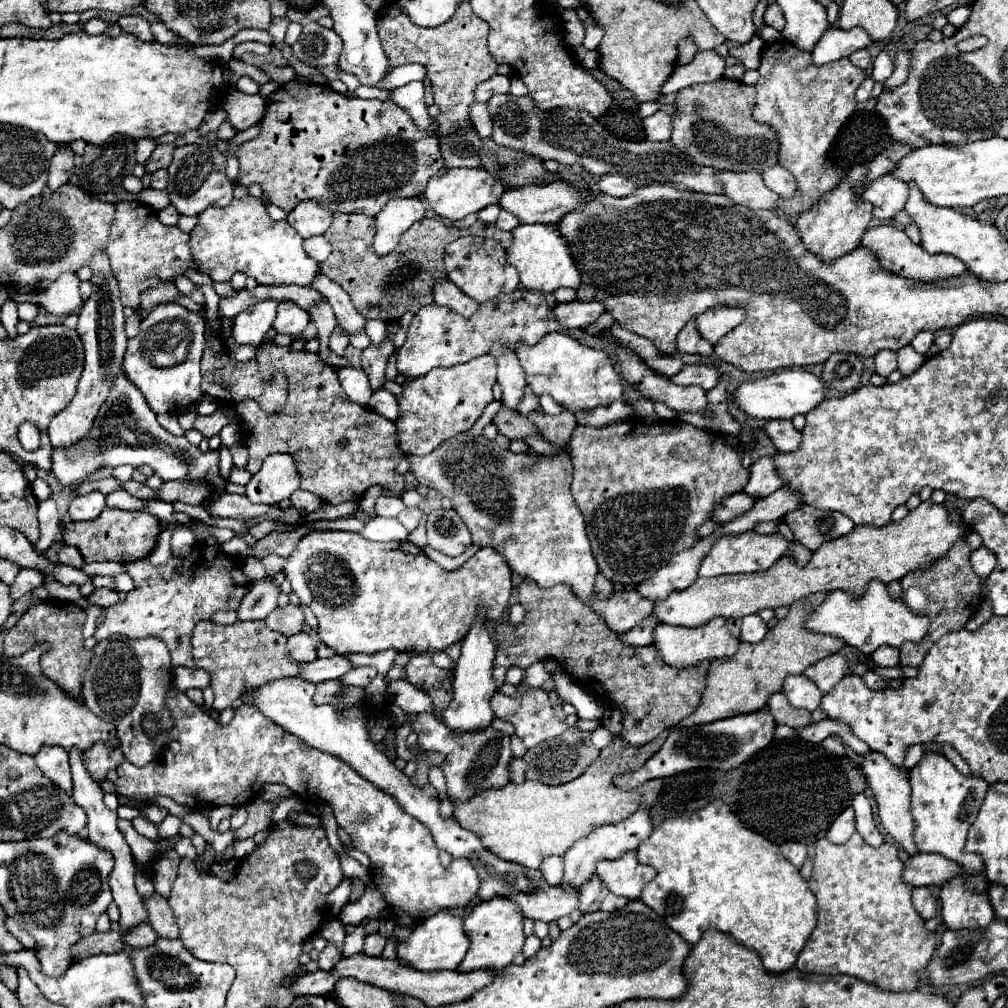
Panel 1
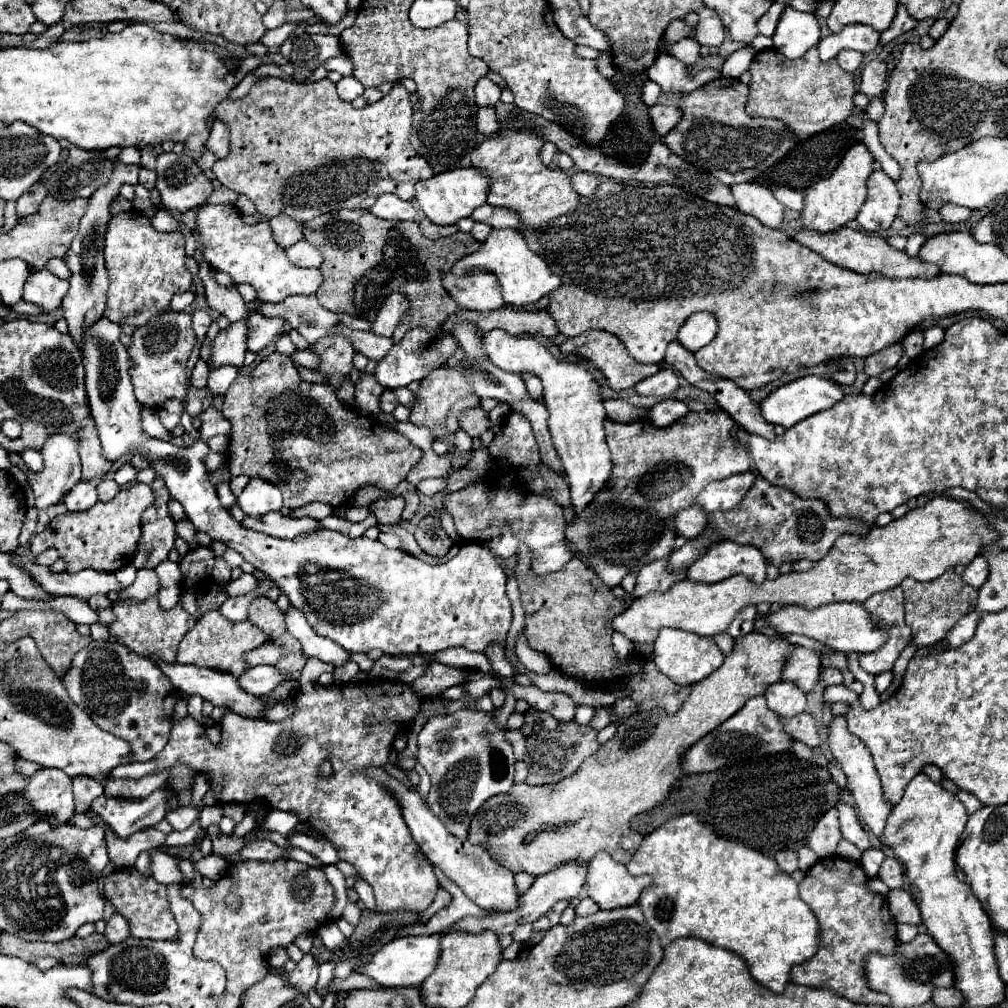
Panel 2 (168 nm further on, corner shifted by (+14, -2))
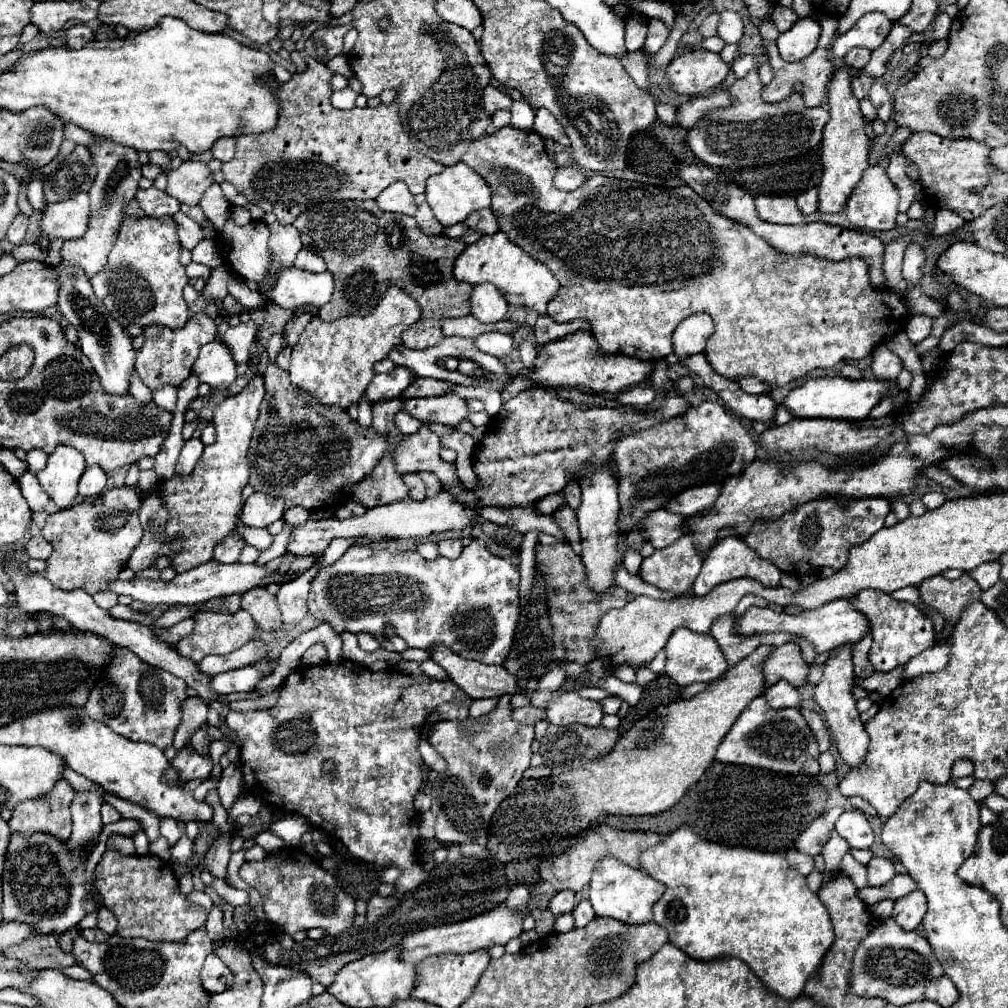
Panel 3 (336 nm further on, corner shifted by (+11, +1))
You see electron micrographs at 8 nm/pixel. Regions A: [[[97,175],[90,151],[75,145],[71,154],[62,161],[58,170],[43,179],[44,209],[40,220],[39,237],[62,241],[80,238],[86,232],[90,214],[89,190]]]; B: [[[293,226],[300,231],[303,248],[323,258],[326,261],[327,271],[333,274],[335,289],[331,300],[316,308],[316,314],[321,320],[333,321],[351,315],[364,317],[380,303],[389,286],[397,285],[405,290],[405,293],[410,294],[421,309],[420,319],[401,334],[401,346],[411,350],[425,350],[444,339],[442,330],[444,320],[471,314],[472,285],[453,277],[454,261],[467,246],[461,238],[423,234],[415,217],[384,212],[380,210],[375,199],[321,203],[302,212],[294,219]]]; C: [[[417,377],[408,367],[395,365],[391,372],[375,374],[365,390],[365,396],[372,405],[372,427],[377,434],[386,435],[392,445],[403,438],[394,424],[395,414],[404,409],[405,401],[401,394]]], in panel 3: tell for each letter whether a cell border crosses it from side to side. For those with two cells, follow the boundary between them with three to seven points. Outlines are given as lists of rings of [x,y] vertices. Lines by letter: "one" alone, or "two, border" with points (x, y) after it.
A: two, border (88, 193), (86, 191), (75, 193), (68, 199), (45, 205)
B: one
C: two, border (400, 397), (376, 400), (371, 404)

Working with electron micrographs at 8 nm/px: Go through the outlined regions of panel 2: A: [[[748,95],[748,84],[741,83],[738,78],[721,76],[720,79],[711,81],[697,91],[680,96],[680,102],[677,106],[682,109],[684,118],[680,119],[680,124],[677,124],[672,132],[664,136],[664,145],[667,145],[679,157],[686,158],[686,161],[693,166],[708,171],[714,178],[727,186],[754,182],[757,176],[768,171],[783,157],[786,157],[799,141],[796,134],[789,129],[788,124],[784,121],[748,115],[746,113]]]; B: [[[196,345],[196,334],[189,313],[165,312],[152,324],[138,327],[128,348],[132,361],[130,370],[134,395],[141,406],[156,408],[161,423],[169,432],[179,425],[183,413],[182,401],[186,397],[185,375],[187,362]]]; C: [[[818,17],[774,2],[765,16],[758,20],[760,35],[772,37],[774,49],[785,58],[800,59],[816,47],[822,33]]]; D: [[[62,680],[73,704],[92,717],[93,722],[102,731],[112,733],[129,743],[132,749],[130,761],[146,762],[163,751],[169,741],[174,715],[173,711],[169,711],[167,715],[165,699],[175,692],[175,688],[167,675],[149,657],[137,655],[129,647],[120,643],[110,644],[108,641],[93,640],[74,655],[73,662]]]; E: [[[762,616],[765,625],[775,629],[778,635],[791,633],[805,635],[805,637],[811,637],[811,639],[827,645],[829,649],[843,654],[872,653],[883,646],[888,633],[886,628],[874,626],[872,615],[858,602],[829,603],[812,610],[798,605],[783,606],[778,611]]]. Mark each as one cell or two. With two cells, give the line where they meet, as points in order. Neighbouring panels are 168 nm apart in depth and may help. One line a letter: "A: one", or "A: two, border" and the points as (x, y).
A: one
B: two, border (181, 401), (178, 398), (168, 399), (156, 408)
C: two, border (786, 7), (778, 18), (772, 36)
D: one
E: one

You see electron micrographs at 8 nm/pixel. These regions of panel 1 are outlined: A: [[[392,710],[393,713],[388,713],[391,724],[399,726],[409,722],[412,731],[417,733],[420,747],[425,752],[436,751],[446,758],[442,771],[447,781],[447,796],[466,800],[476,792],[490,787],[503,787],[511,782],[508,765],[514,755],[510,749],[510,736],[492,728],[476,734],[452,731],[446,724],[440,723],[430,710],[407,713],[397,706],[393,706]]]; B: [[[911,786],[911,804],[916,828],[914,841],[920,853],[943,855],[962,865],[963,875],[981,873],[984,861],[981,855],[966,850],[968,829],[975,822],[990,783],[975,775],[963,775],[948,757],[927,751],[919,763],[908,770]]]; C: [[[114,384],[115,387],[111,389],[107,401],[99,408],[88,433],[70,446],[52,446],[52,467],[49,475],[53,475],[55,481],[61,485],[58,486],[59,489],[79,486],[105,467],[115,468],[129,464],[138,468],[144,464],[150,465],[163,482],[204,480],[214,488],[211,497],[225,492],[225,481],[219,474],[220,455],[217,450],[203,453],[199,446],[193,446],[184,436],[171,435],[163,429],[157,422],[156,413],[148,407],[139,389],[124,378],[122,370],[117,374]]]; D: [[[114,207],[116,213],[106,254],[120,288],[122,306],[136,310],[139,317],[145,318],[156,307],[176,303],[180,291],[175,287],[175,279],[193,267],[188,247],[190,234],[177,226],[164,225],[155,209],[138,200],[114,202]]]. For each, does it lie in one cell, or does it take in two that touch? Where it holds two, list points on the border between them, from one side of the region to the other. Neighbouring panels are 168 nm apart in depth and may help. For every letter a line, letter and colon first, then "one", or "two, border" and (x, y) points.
A: one
B: one
C: one
D: two, border (173, 282), (164, 280), (145, 288), (139, 294), (136, 309)

